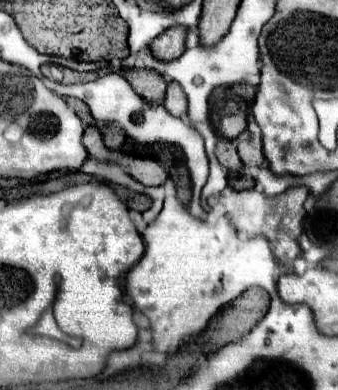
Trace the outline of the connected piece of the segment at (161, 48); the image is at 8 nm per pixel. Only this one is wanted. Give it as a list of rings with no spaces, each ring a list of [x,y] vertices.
[[[183,27],[167,29],[163,31],[163,35],[151,41],[149,51],[155,59],[161,59],[161,61],[177,59],[185,51],[185,37],[187,37],[187,31],[183,31]]]

